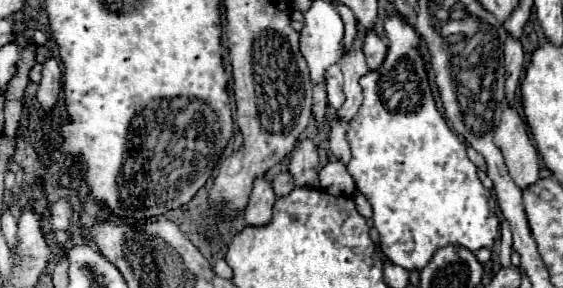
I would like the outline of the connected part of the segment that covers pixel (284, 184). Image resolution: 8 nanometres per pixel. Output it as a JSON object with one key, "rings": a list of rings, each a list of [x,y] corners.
{"rings":[[[288,172],[278,174],[278,176],[274,178],[274,182],[272,182],[272,188],[274,188],[274,194],[276,194],[278,198],[288,196],[288,194],[294,190],[294,178],[292,178],[292,174],[288,174]]]}

